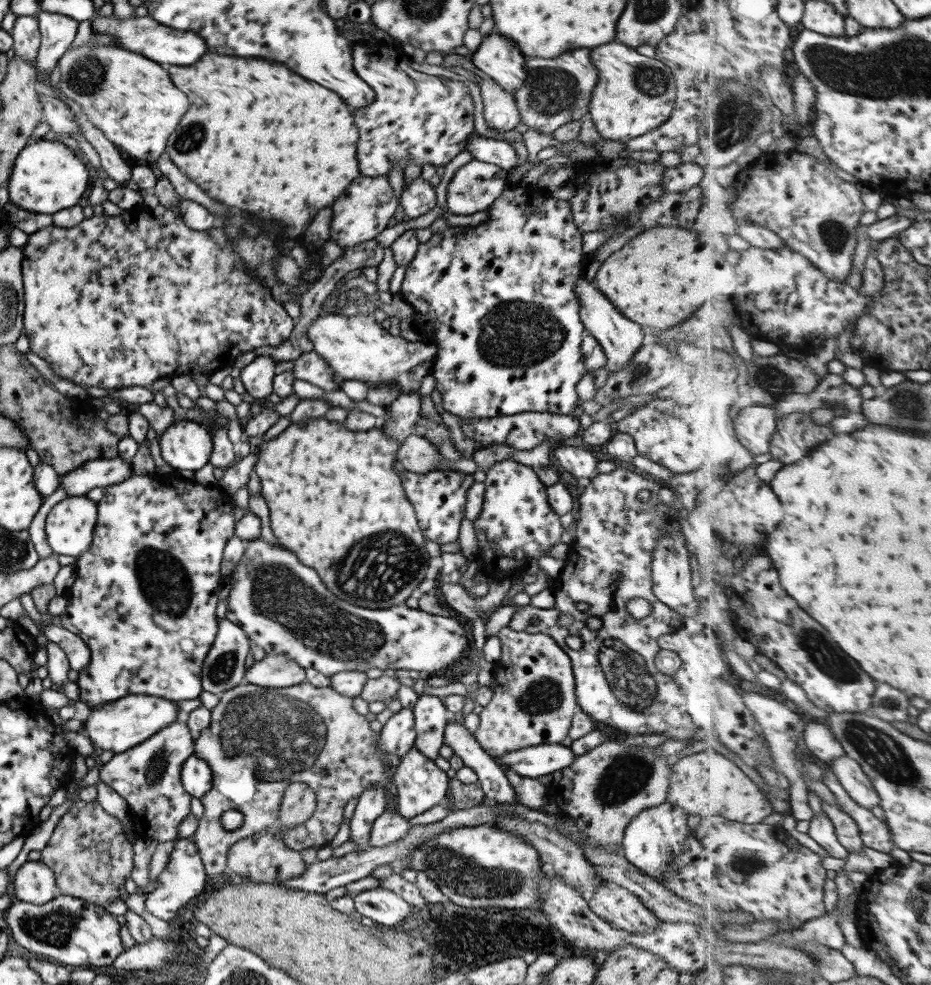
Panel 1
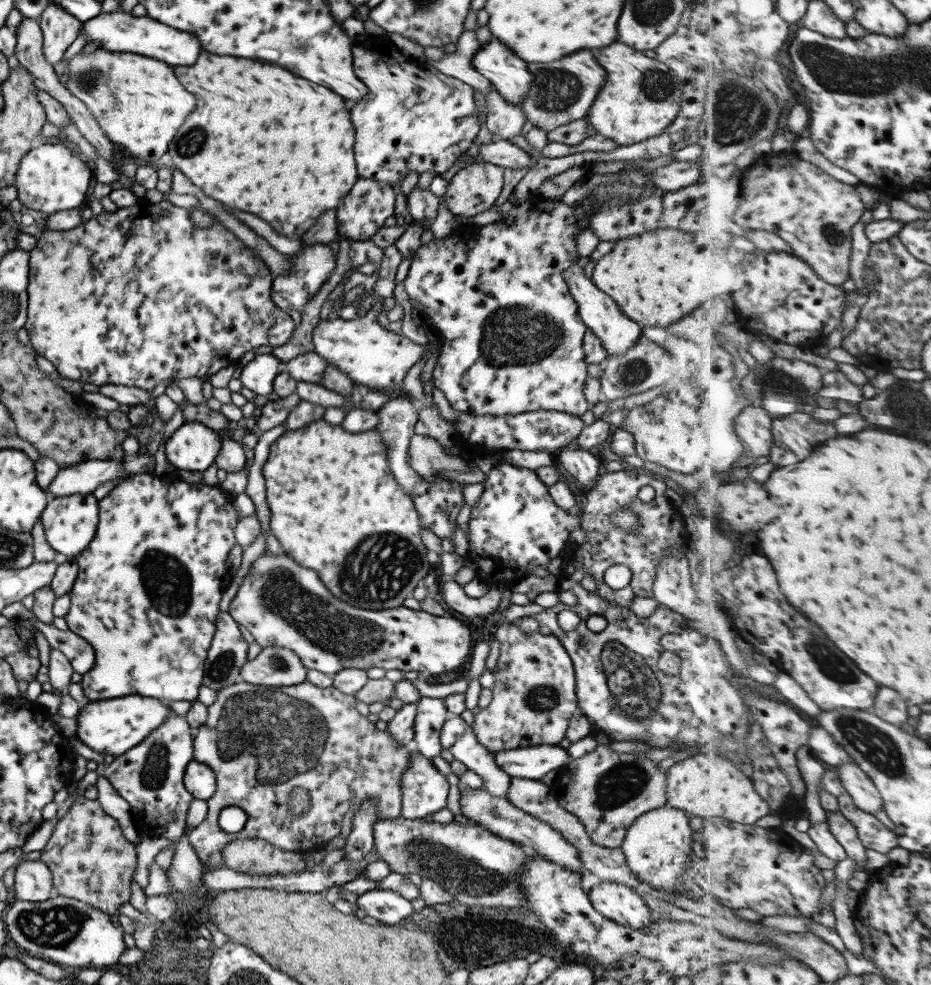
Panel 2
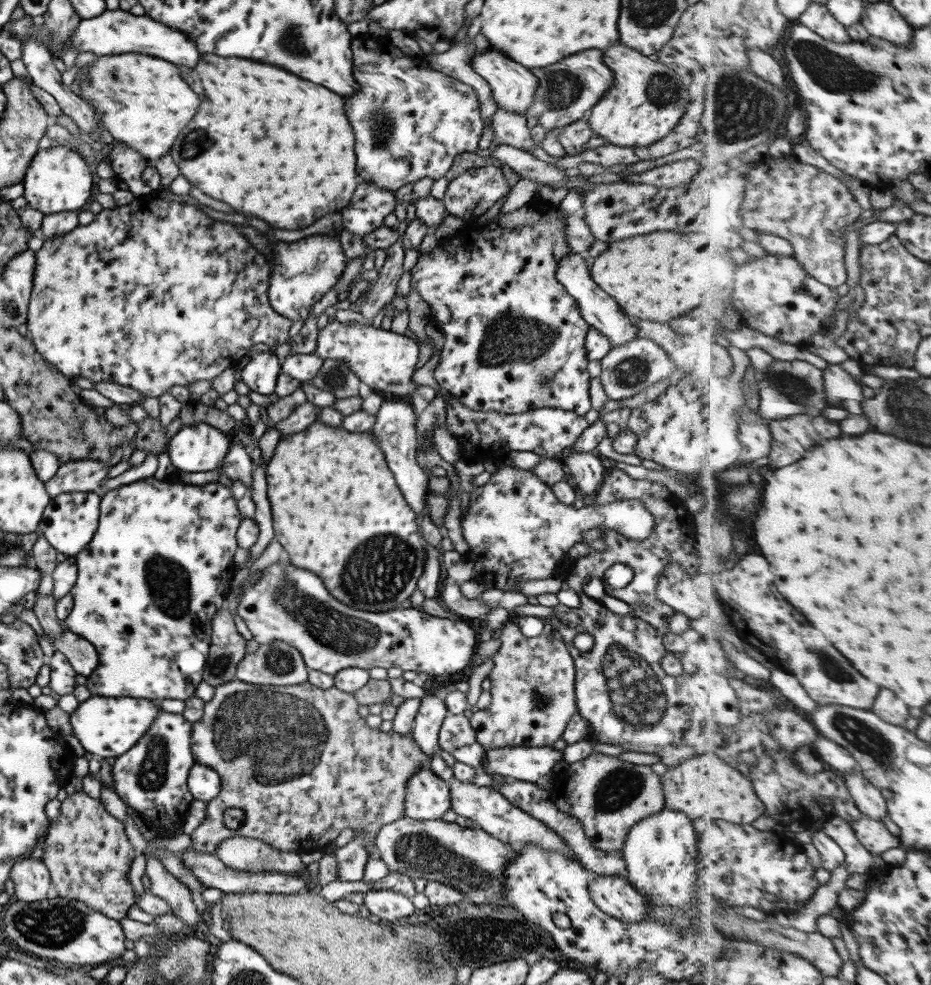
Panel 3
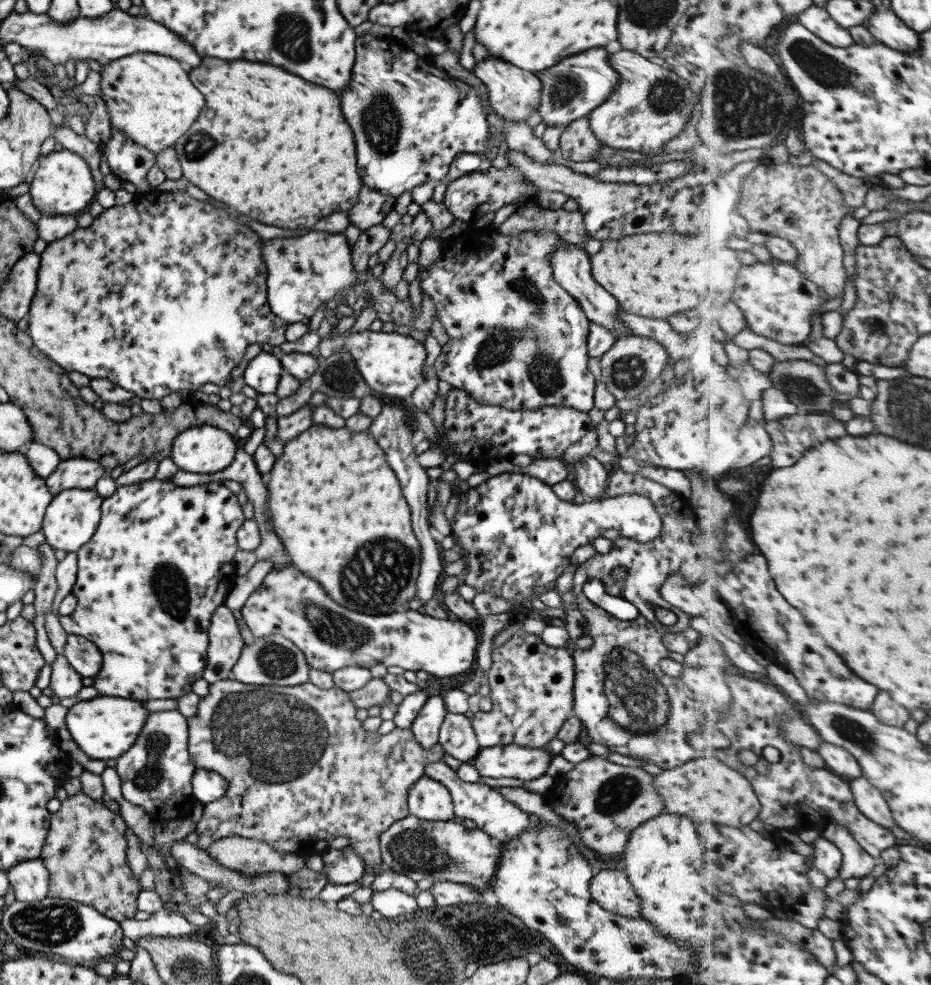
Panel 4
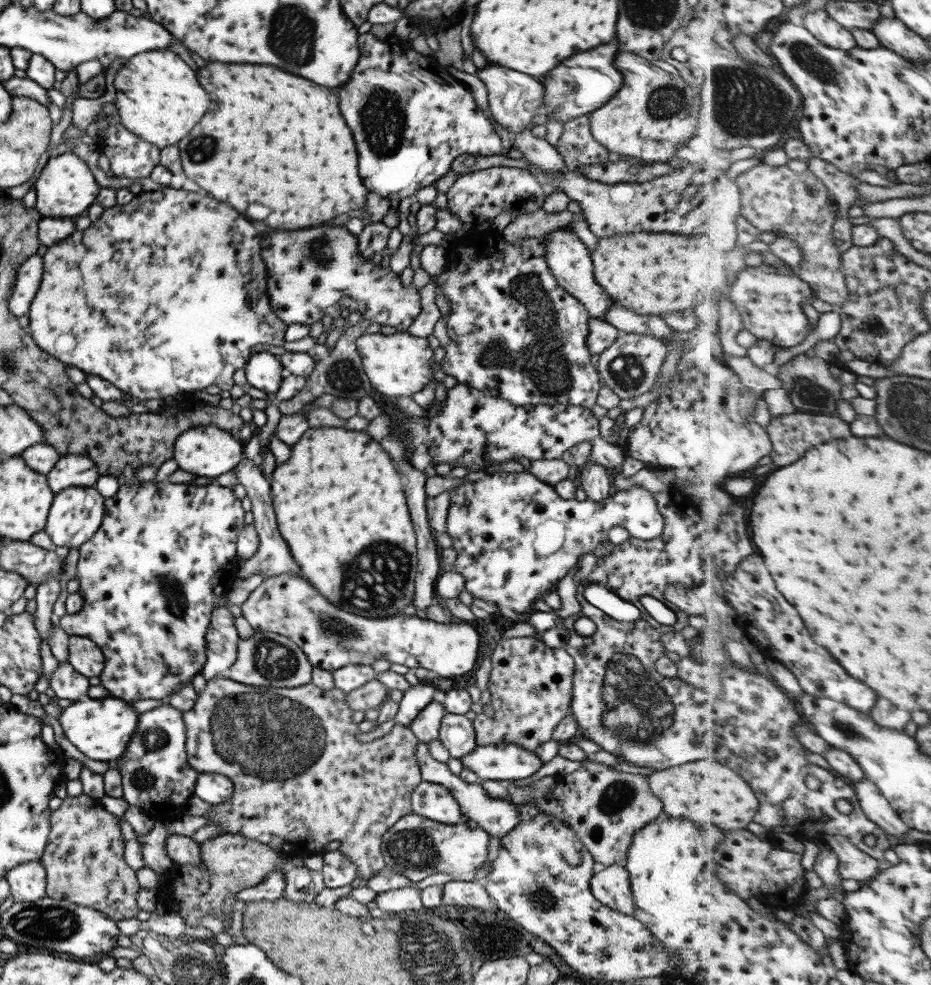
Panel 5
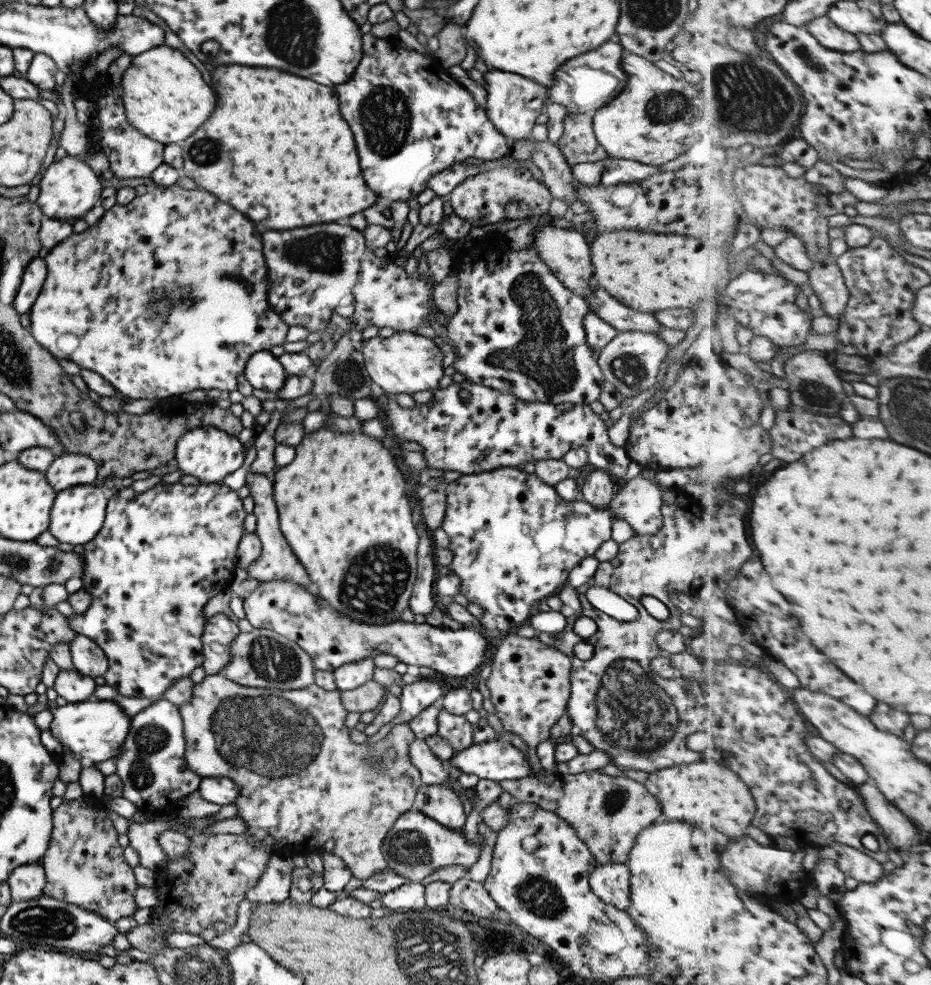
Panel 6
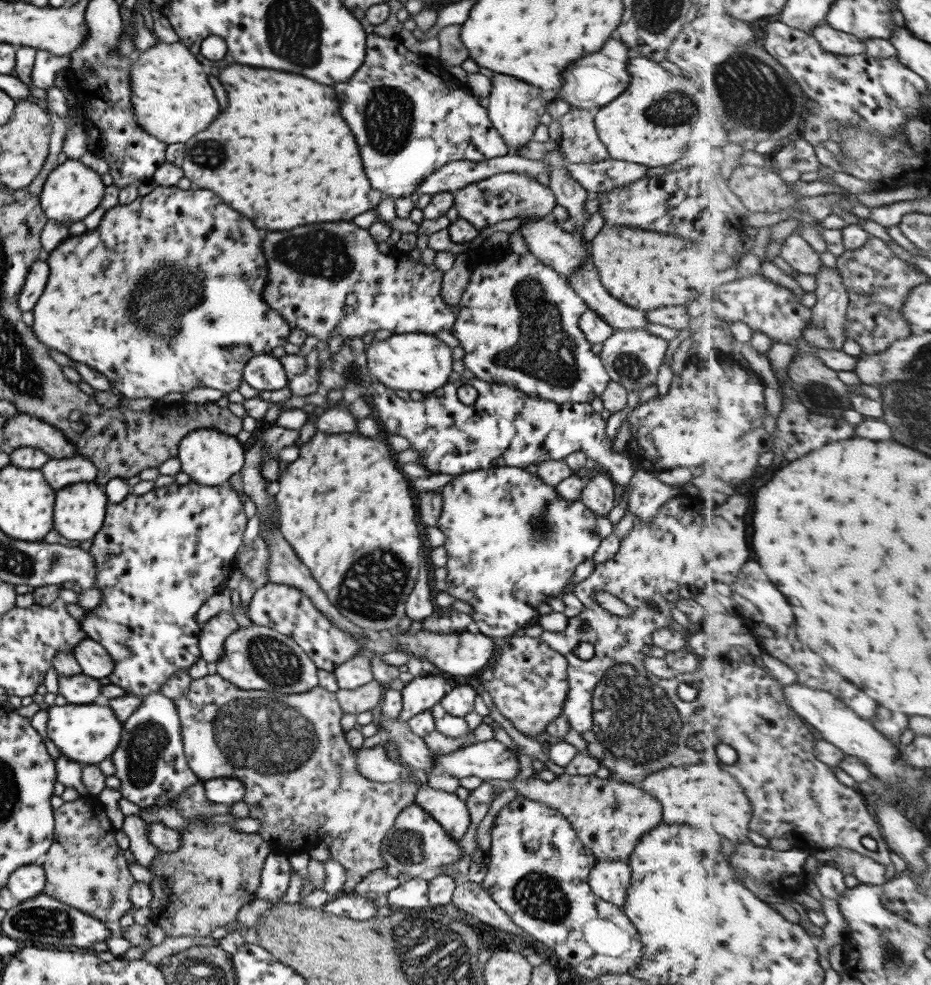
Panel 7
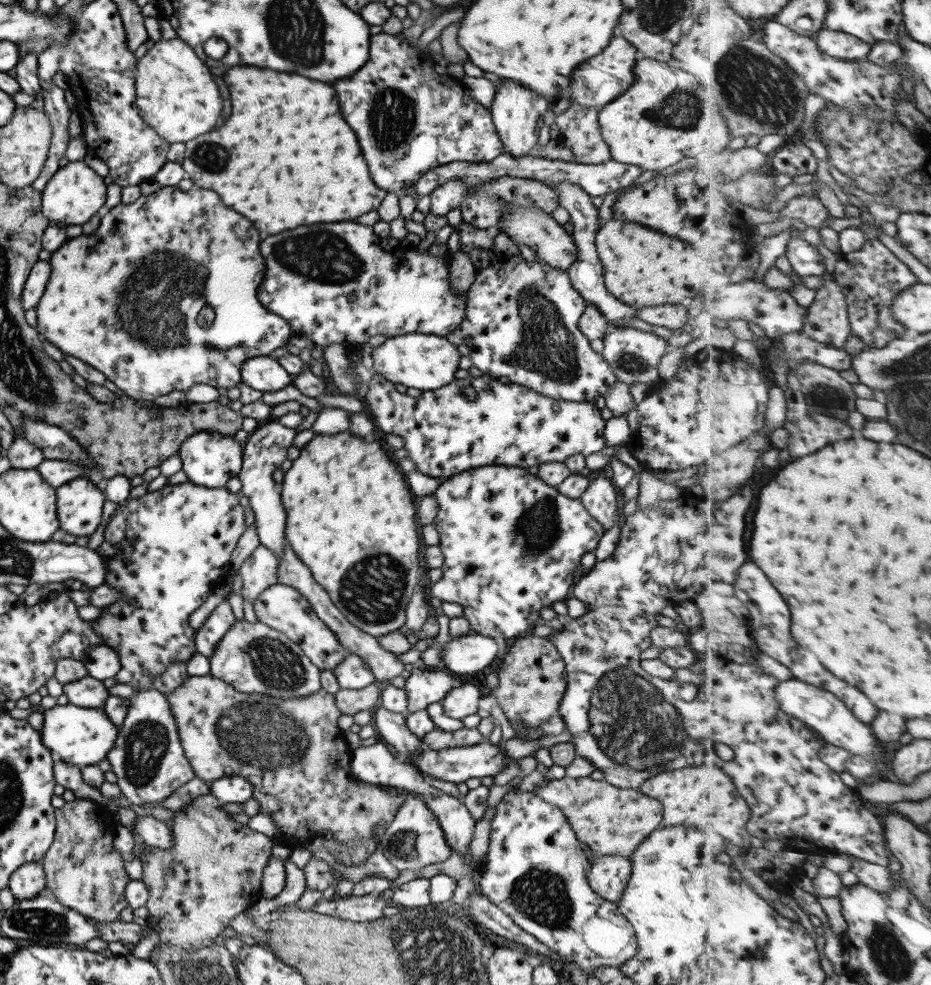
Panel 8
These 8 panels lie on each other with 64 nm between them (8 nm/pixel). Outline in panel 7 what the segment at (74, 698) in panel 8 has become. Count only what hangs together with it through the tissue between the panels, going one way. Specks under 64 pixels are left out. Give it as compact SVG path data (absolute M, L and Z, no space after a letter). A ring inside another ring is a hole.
M81 673L58 677L58 694L71 704L95 703L100 686L97 679Z

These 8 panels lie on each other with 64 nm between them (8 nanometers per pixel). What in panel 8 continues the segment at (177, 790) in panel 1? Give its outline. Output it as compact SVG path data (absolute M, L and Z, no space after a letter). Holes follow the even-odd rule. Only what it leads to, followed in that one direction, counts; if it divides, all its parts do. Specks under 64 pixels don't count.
M150 687L147 690L135 691L127 700L130 703L125 718L118 726L112 749L105 755L105 760L109 762L111 772L116 776L120 794L129 803L138 807L141 807L141 803L161 803L176 788L189 782L194 774L182 751L177 725L165 695Z

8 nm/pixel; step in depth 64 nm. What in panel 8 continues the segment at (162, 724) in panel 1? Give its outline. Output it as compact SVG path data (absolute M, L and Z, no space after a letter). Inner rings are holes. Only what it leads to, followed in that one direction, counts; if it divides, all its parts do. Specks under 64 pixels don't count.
M67 703L43 709L41 713L43 715L43 727L39 731L41 742L50 752L58 754L61 761L78 767L95 765L112 749L118 727L107 718L102 707L85 708Z

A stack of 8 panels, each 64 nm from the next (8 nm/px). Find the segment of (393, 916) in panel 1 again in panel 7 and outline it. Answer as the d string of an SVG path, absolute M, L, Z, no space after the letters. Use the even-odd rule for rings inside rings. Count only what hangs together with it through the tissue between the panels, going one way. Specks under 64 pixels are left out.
M428 876L401 882L386 894L386 906L393 910L417 909L428 905Z

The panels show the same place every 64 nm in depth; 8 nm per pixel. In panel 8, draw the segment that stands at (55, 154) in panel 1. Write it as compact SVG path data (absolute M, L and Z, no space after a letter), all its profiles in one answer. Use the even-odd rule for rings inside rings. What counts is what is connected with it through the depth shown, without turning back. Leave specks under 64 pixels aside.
M83 161L69 162L59 167L51 178L45 183L40 192L41 212L51 222L63 222L63 224L82 225L93 214L100 210L106 199L106 185L102 177L93 169L85 165Z

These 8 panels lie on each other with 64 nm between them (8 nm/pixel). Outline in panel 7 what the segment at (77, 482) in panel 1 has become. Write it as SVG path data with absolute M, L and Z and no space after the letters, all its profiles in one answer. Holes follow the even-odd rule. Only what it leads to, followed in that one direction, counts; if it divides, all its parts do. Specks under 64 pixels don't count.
M80 455L75 458L49 459L39 470L54 491L74 482L93 481L96 477L95 466Z

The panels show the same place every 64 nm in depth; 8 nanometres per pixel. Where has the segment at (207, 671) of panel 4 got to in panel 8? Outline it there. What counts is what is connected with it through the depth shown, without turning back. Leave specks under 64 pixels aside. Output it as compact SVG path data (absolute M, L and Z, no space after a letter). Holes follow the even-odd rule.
M227 600L217 605L205 619L205 622L194 631L196 652L208 659L217 643L223 638L225 632L235 624L235 621Z

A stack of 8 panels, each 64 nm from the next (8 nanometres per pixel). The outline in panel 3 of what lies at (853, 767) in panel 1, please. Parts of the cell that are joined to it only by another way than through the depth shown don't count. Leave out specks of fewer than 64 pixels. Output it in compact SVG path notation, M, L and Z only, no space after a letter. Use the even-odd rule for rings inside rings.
M862 771L848 772L843 775L849 792L852 794L856 806L873 820L889 816L888 804L877 788Z

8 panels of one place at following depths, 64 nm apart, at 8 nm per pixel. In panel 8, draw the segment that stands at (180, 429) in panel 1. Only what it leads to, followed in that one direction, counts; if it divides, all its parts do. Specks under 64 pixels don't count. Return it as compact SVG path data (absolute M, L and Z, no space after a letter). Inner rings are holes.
M197 431L189 435L178 448L176 455L181 460L182 470L191 484L205 488L221 488L229 478L240 472L242 445L233 436L213 431Z

